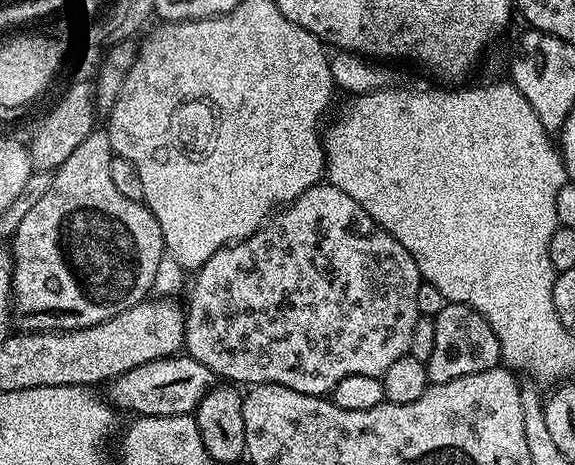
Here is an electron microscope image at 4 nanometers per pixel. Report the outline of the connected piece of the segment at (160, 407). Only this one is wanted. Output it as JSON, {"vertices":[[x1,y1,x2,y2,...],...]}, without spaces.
{"vertices":[[187,353,171,355,168,359,146,361,146,365,138,365,117,379,107,384,107,398,113,408,121,412,133,411,133,416,153,415,154,417,170,417,171,415,192,415,196,406,206,397,206,393,214,386,214,376,202,361,194,361]]}

